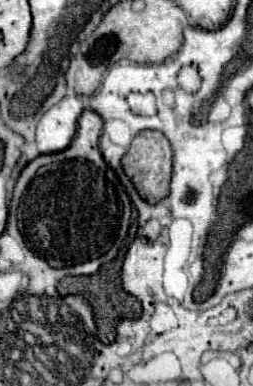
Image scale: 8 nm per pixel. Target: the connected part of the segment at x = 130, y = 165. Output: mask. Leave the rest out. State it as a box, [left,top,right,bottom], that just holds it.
[121,131,173,205]

